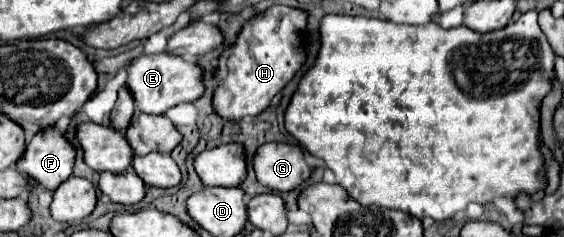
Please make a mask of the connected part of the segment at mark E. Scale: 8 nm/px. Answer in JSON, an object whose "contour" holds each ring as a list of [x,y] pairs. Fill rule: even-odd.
{"contour":[[[154,54],[154,56],[140,56],[128,66],[128,80],[126,86],[134,94],[136,108],[146,114],[164,114],[176,104],[194,102],[204,94],[204,80],[202,80],[202,66],[198,62],[188,62],[174,54]]]}

